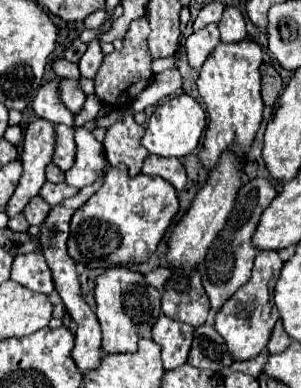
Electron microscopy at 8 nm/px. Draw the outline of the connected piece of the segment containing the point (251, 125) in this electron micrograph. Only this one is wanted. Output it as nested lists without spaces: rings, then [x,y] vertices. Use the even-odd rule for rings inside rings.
[[[249,37],[243,39],[243,43],[219,43],[219,47],[215,47],[215,51],[203,63],[197,79],[197,89],[209,115],[209,127],[205,133],[203,151],[199,153],[201,163],[205,167],[211,169],[219,161],[221,153],[229,147],[233,151],[239,151],[239,155],[245,155],[259,129],[263,103],[273,105],[275,99],[279,97],[283,87],[281,75],[271,63],[263,63],[263,65],[261,63],[263,63],[263,51]],[[259,67],[261,67],[261,75],[259,75]]]

